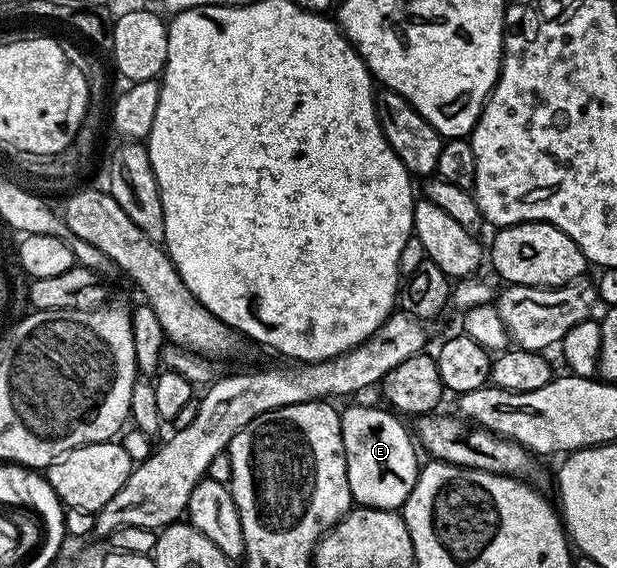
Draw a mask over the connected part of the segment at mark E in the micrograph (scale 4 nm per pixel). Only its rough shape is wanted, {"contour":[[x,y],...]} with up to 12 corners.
{"contour":[[395,411],[340,412],[357,505],[400,510],[418,448]]}

